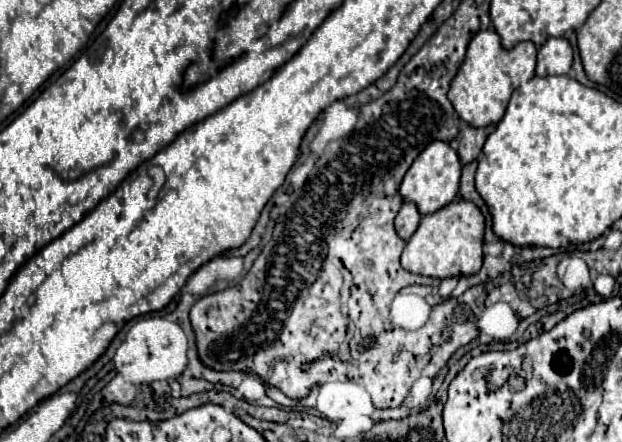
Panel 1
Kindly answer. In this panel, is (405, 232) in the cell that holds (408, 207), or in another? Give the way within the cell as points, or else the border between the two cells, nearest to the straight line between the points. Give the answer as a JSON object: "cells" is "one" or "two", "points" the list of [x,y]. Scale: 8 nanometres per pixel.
{"cells":"one","points":[[411,220]]}

